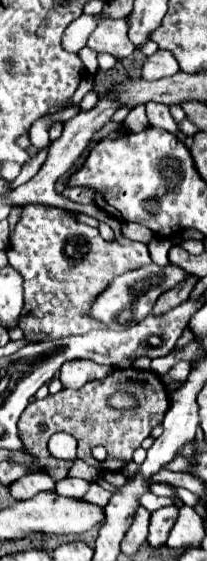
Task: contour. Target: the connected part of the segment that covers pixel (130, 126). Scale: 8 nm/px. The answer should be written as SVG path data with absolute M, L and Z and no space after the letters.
M137 106L135 110L131 110L123 124L125 124L125 128L129 132L143 132L149 126L147 124L147 116L145 116L145 106Z

